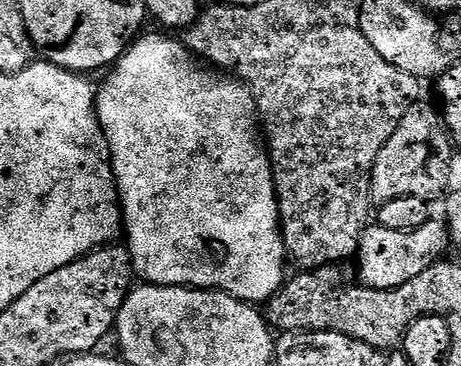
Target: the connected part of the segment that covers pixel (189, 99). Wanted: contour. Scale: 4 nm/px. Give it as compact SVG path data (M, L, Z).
M164 32L147 33L138 36L121 54L120 59L108 70L109 78L102 83L101 89L99 85L95 93L95 112L109 144L113 182L117 185L117 200L121 202L123 237L126 237L124 240L127 242L136 276L150 285L184 285L191 289L211 289L240 301L264 303L280 292L287 280L287 254L285 240L281 238L281 216L277 206L277 192L273 186L273 164L269 162L269 150L259 132L255 99L243 82L202 63L180 40L172 41L171 38L164 37L169 36Z

